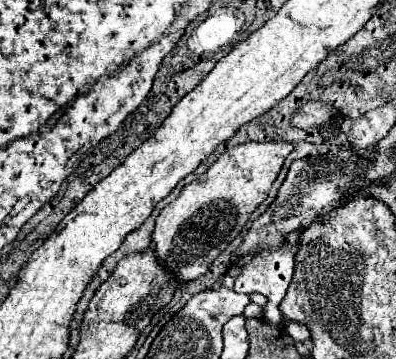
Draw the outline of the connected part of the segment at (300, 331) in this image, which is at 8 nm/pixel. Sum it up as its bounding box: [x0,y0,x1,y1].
[286,320,310,342]

